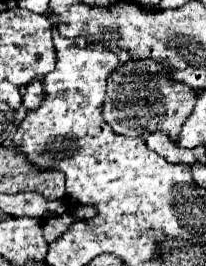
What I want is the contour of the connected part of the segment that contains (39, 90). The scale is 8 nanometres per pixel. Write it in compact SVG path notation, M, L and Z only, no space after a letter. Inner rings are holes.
M33 80L27 88L25 88L25 94L23 94L23 106L27 110L35 110L43 104L45 100L45 94L43 94L43 84L39 80Z

